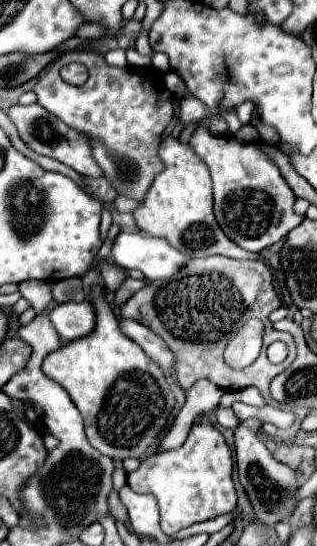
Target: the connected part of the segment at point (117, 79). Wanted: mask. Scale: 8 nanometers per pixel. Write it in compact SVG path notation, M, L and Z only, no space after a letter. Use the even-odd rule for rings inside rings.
M73 49L53 61L33 87L37 103L59 117L65 125L85 135L93 149L93 159L119 195L143 203L155 175L163 171L163 161L157 155L161 135L173 117L173 93L165 87L163 75L153 69L137 69L131 65L111 67L101 53L89 49ZM67 63L83 63L89 69L89 79L81 87L65 83L59 75Z

